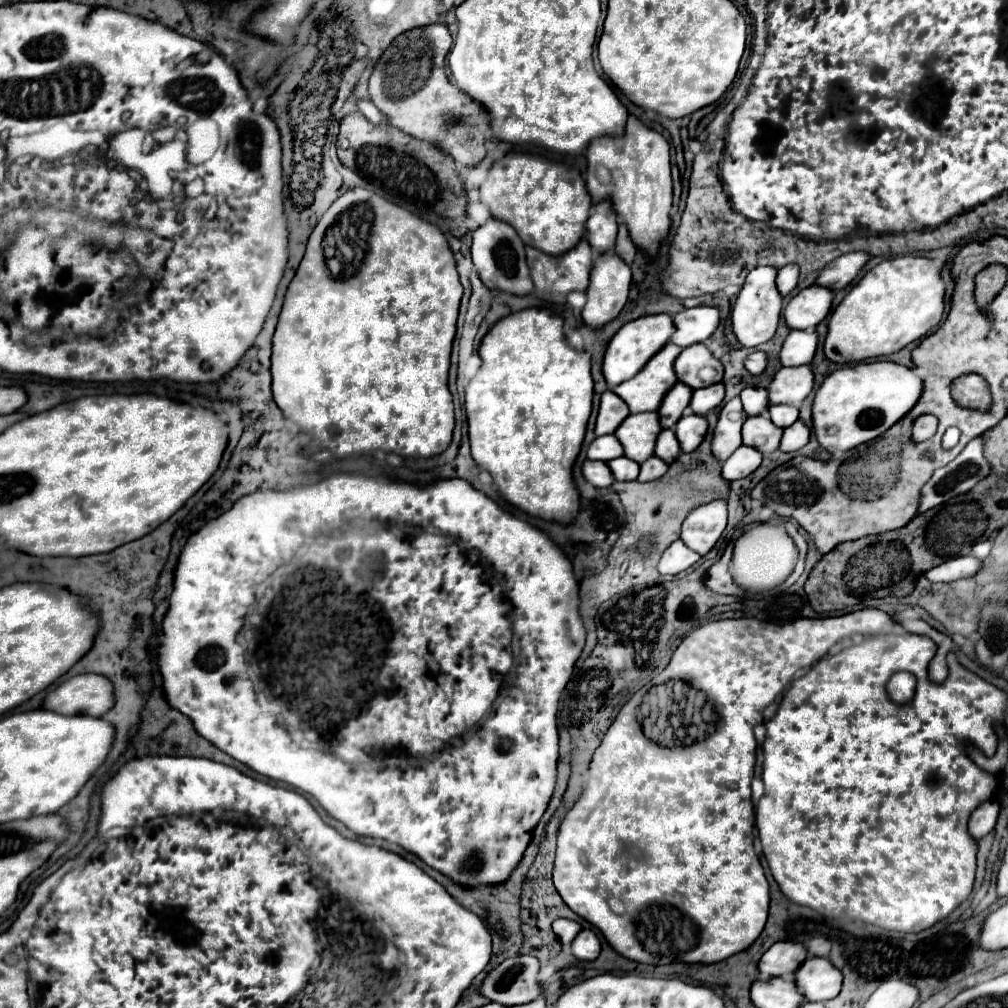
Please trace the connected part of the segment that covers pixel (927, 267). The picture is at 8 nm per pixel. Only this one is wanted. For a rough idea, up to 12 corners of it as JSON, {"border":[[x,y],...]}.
{"border":[[940,265],[870,269],[828,319],[834,363],[892,355],[944,313]]}

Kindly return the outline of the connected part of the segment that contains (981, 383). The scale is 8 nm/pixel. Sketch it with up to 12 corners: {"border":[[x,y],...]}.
{"border":[[974,373],[952,381],[958,405],[986,409],[992,403],[986,381]]}

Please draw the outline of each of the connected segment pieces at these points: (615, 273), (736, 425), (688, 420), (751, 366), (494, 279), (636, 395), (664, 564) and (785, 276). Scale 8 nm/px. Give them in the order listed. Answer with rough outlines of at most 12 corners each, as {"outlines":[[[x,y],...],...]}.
{"outlines":[[[596,257],[582,319],[602,327],[624,307],[630,267]],[[738,397],[722,407],[712,455],[724,461],[742,445],[744,413]],[[684,415],[674,425],[684,453],[704,439],[708,423],[702,415]],[[750,353],[744,365],[752,375],[766,369],[766,353]],[[490,217],[474,231],[472,261],[490,289],[534,287],[524,243]],[[664,345],[614,387],[630,413],[656,411],[676,383],[678,345]],[[676,539],[658,563],[660,575],[678,575],[701,558]],[[786,265],[778,269],[776,287],[788,295],[798,283],[798,267]]]}

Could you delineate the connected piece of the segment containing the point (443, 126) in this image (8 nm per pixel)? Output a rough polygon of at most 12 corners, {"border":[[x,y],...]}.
{"border":[[442,23],[398,35],[368,93],[388,123],[462,165],[490,115],[448,81]]}

